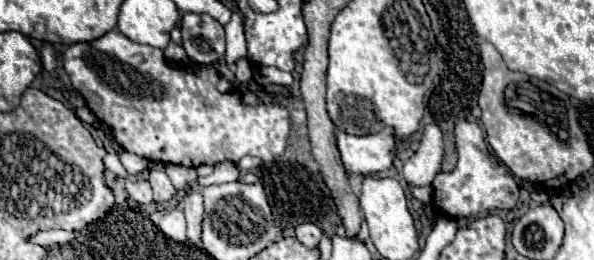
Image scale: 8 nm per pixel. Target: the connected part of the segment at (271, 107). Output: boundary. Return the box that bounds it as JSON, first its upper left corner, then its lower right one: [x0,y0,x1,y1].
[64,30,290,168]

